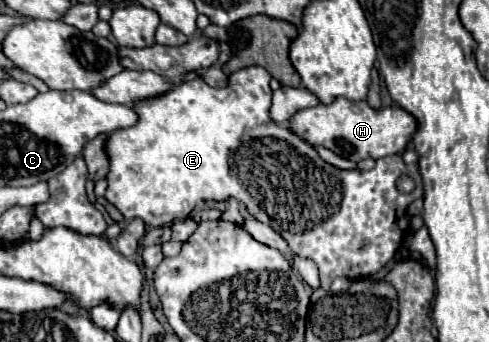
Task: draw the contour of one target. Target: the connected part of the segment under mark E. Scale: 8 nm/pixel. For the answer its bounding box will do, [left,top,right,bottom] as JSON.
[105,66,423,290]

